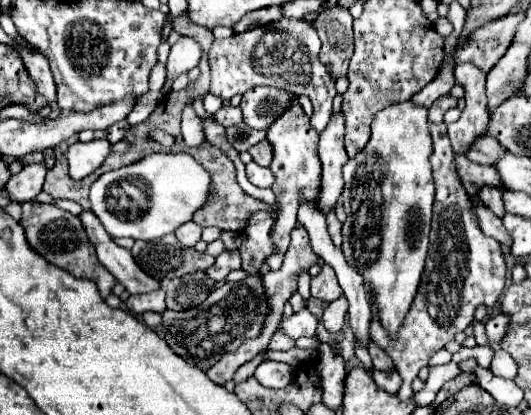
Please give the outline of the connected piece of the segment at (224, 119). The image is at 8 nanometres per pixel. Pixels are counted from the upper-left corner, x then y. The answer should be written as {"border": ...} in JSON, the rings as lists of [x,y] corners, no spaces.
{"border":[[[222,107],[220,111],[216,111],[214,113],[214,119],[220,123],[220,125],[224,125],[224,127],[230,127],[230,125],[238,125],[238,123],[242,123],[242,111],[240,111],[240,107]]]}

